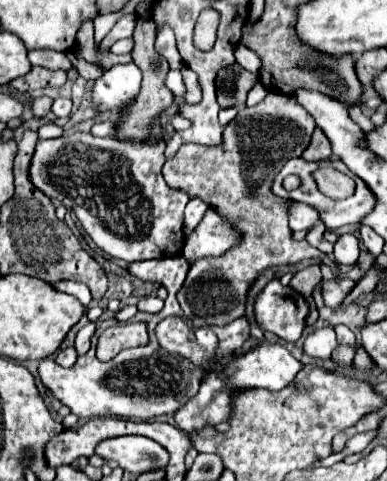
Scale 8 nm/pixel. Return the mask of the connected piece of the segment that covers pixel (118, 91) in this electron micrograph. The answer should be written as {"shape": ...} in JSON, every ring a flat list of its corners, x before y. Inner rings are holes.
{"shape":[[134,62,112,66,94,84,94,106,100,112,112,112,132,100,140,90,142,74]]}

